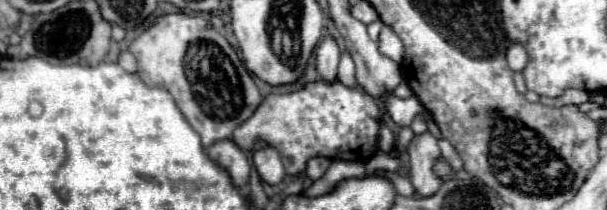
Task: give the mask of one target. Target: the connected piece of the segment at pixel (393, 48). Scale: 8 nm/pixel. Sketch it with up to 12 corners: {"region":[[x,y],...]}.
{"region":[[390,27],[378,35],[378,51],[402,61],[404,47]]}

